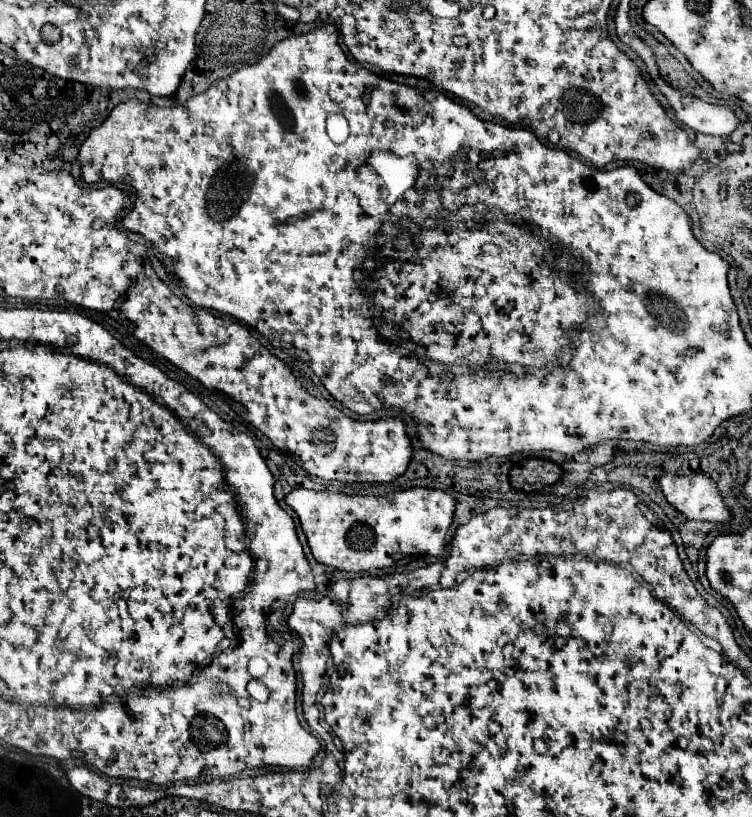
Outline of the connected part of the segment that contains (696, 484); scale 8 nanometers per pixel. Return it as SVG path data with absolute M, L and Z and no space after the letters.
M664 474L660 478L660 488L666 500L686 518L708 522L730 520L730 512L724 506L724 500L718 496L714 480L704 474L696 476Z

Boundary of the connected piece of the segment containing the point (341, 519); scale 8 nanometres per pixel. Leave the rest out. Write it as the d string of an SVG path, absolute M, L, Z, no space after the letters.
M296 488L286 496L286 504L298 514L314 558L342 572L372 572L372 570L394 566L404 556L416 556L416 554L442 556L444 544L446 544L446 532L454 516L454 498L444 490L430 490L430 488L408 488L388 496L378 496L378 498Z

